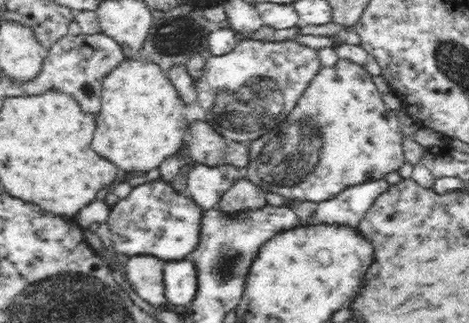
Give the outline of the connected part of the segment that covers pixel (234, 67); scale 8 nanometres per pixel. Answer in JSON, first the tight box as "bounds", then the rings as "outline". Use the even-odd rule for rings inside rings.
{"bounds":[195,39,322,143],"outline":[[[240,39],[231,53],[211,56],[203,67],[203,75],[195,80],[198,102],[205,110],[206,121],[228,143],[251,143],[274,125],[280,124],[294,108],[306,85],[322,68],[311,49],[293,40],[261,41]]]}

